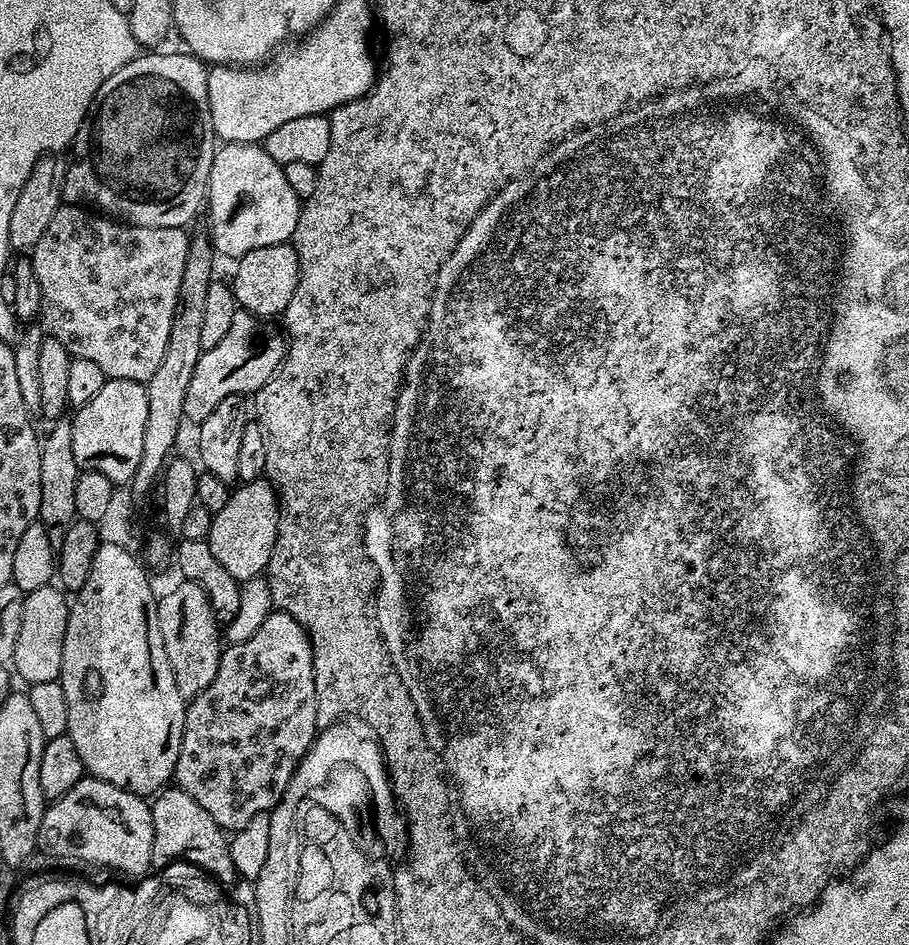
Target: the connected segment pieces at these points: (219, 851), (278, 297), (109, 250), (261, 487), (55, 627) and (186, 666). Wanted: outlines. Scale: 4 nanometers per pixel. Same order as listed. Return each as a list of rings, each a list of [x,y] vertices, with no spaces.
[[[179,786],[165,787],[151,801],[150,807],[152,809],[152,825],[154,826],[153,869],[159,870],[167,868],[170,864],[183,862],[193,864],[194,867],[209,873],[212,879],[221,885],[232,886],[237,883],[236,867],[234,866],[234,858],[230,858],[229,837],[226,835],[225,829],[220,828],[218,822],[214,822],[214,818],[210,818],[210,814],[206,814],[206,810],[202,810],[202,806],[198,806],[198,802],[194,802],[194,798],[190,798],[190,794],[186,794],[186,790],[182,790]]]
[[[291,243],[258,246],[258,250],[250,250],[250,254],[239,257],[235,264],[236,273],[230,277],[230,283],[237,305],[257,318],[283,317],[290,306],[290,298],[294,298],[300,277],[300,259],[295,247]]]
[[[61,204],[58,214],[54,214],[50,226],[46,229],[46,234],[42,234],[42,242],[38,242],[38,246],[32,249],[30,253],[35,273],[38,274],[38,286],[42,286],[42,298],[44,299],[42,320],[45,320],[43,323],[50,333],[51,339],[62,342],[62,346],[66,346],[66,350],[73,358],[87,358],[90,362],[97,363],[102,369],[102,374],[107,379],[129,380],[139,384],[147,382],[154,374],[154,370],[158,370],[158,366],[166,358],[167,346],[170,343],[171,327],[174,326],[174,314],[180,301],[183,275],[186,274],[189,243],[189,233],[183,228],[134,226],[133,224],[117,222],[112,218],[105,218],[100,214],[93,214],[84,206]]]
[[[267,479],[245,480],[231,489],[226,506],[212,518],[208,545],[214,558],[241,582],[264,576],[280,529],[280,498]]]
[[[52,584],[42,586],[42,590],[34,590],[25,595],[22,630],[18,630],[18,646],[14,646],[11,663],[14,672],[16,668],[17,674],[25,680],[25,685],[31,686],[38,682],[59,680],[69,607],[69,597],[59,587]]]
[[[181,579],[179,583],[177,588],[172,588],[165,596],[163,593],[159,597],[156,609],[158,630],[162,630],[162,642],[166,646],[166,658],[170,658],[170,666],[178,682],[178,694],[182,694],[185,702],[190,702],[202,694],[210,686],[210,682],[214,682],[214,674],[218,674],[222,628],[212,613],[206,590],[202,590],[202,586],[192,580]]]

